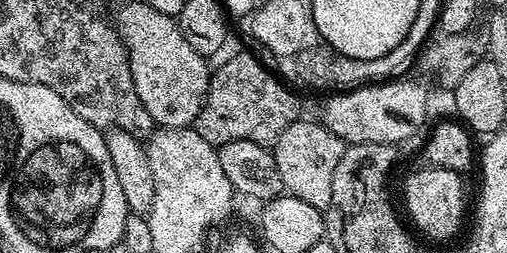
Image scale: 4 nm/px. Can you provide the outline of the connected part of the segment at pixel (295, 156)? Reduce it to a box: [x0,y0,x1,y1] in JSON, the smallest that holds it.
[271,117,346,209]

